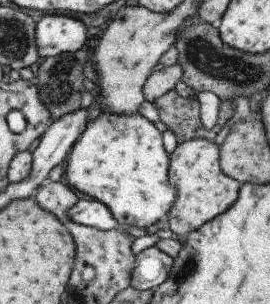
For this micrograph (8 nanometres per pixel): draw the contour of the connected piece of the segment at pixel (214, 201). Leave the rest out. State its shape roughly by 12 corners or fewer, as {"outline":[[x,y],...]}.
{"outline":[[178,144],[167,225],[183,240],[225,212],[241,184],[220,167],[220,146]]}

